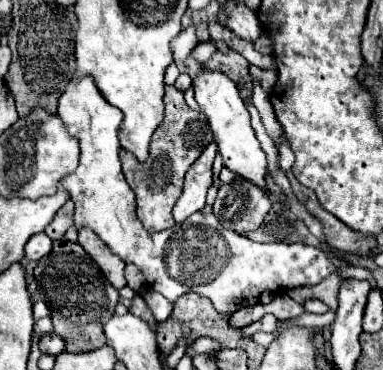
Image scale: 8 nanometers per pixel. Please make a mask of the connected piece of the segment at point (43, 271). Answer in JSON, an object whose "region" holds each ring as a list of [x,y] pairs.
{"region":[[[69,240],[53,242],[53,250],[35,268],[39,294],[45,298],[55,334],[65,340],[67,352],[89,352],[105,344],[103,324],[113,316],[119,292],[105,280],[99,266],[79,244]]]}

